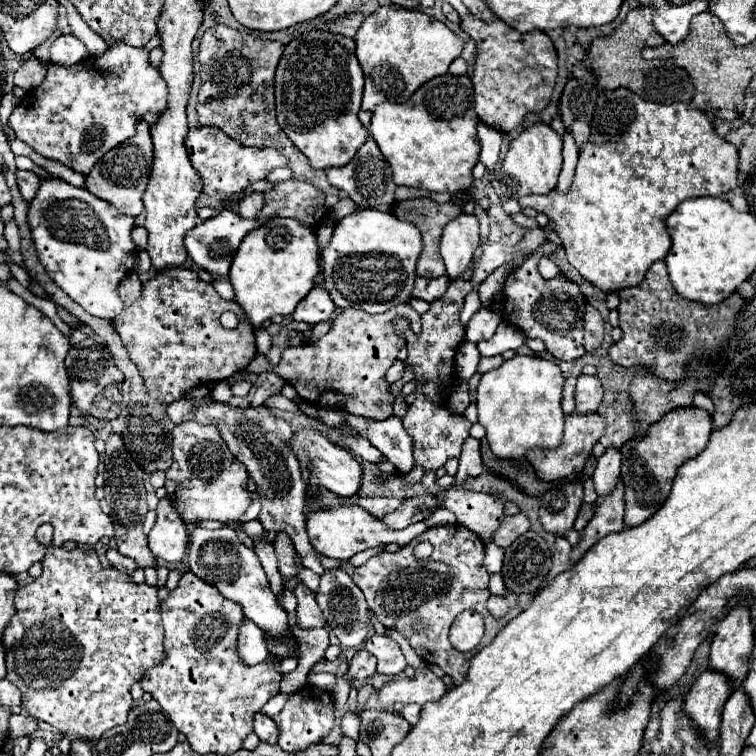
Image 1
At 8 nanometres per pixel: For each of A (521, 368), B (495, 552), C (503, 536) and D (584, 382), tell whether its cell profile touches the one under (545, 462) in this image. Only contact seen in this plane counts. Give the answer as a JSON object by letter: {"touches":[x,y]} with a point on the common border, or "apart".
{"A":{"touches":[552,447]},"B":"apart","C":"apart","D":{"touches":[584,414]}}

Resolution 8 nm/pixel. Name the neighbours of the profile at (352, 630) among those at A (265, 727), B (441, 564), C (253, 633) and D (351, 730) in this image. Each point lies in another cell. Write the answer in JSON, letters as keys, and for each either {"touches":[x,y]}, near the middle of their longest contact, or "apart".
{"A":"apart","B":{"touches":[360,590]},"C":"apart","D":"apart"}

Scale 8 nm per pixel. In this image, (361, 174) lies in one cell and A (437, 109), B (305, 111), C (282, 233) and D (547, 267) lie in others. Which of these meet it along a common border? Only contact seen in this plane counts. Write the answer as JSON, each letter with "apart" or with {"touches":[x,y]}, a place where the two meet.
{"A":{"touches":[384,158]},"B":{"touches":[351,158]},"C":"apart","D":"apart"}

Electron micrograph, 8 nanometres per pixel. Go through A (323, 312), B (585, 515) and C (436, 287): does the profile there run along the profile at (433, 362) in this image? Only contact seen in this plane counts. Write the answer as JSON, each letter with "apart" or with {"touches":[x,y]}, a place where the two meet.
{"A":"apart","B":"apart","C":{"touches":[442,295]}}

